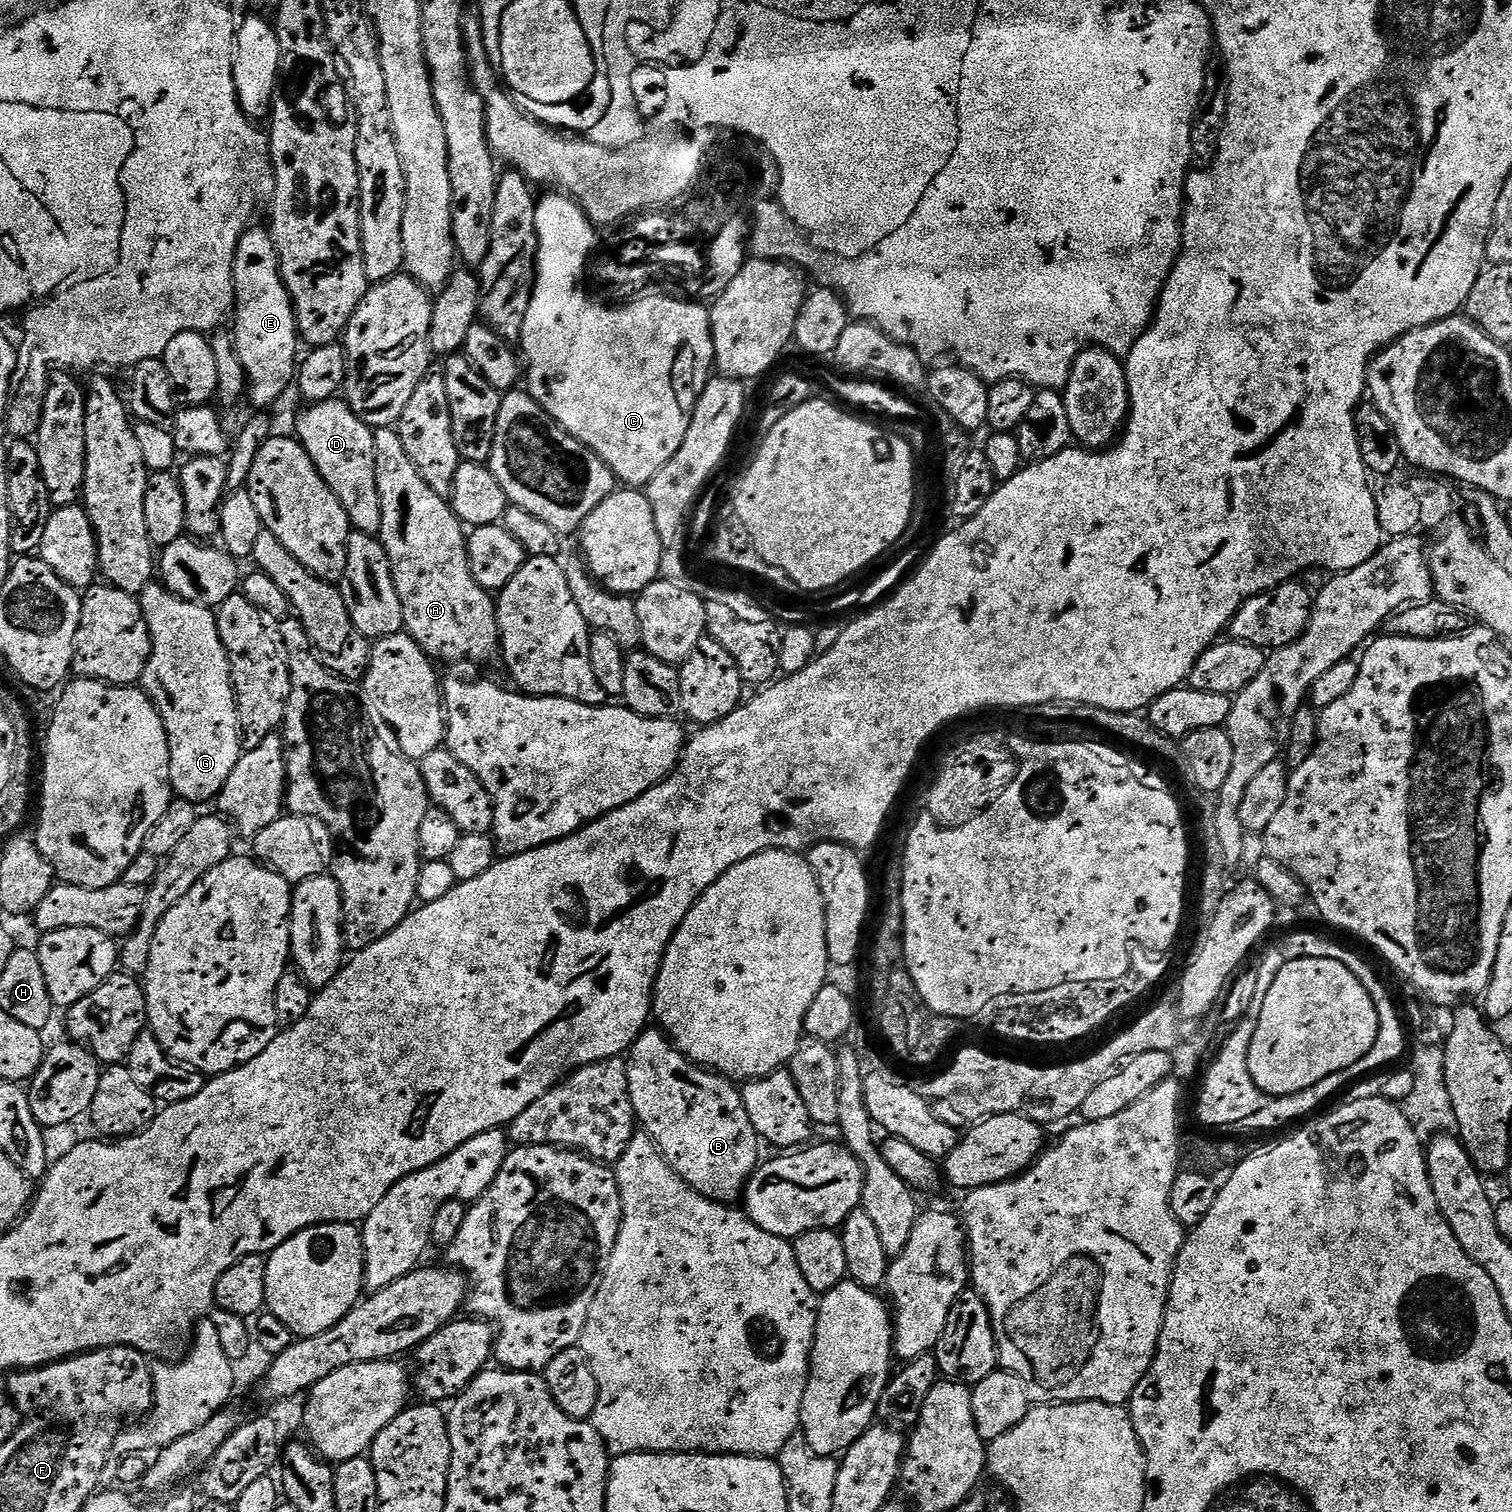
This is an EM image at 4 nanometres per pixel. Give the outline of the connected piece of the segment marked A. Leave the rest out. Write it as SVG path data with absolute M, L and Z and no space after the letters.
M395 427L377 428L375 434L376 481L382 502L382 526L378 539L388 555L408 635L413 636L418 646L422 646L422 650L436 662L445 660L448 664L460 664L463 660L473 660L476 664L484 664L495 656L497 659L500 631L496 602L493 593L480 586L470 570L465 525L452 511L451 503L445 497L434 494L434 490L426 486L422 474L414 470L414 462L410 462L410 454L406 454L406 446L402 446L399 431Z

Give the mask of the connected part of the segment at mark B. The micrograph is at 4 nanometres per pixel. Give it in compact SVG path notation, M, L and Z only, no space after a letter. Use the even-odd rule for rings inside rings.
M649 1026L640 1033L640 1037L632 1044L626 1053L628 1066L628 1081L630 1082L630 1102L636 1111L636 1119L639 1127L648 1133L649 1138L656 1144L656 1149L664 1155L664 1161L680 1175L680 1179L696 1192L701 1192L708 1200L714 1200L717 1204L735 1205L743 1197L744 1188L748 1180L755 1174L761 1163L760 1148L762 1141L759 1134L754 1130L750 1122L750 1114L746 1114L743 1091L729 1077L722 1076L706 1068L701 1068L694 1060L689 1060L659 1027Z

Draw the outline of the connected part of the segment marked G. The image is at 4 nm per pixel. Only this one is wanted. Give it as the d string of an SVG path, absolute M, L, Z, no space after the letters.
M163 583L148 584L138 595L140 609L146 618L146 626L152 639L152 653L146 662L142 687L152 700L152 705L162 718L166 738L170 746L170 782L173 793L179 799L197 806L215 801L230 770L238 766L242 755L240 719L236 709L236 691L232 688L232 671L222 638L218 634L218 622L213 609L205 604L188 602L180 598Z

